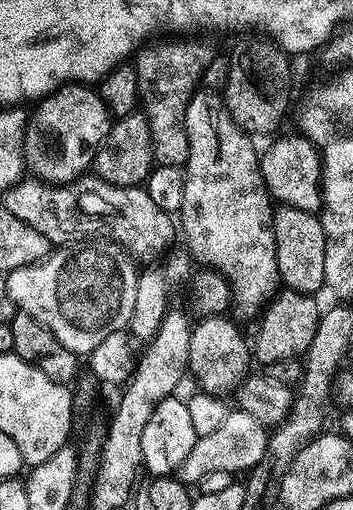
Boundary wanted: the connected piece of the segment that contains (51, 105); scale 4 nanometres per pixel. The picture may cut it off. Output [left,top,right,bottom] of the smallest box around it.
[23,83,111,185]

